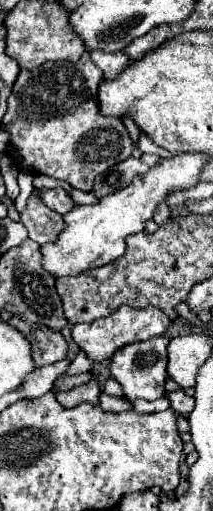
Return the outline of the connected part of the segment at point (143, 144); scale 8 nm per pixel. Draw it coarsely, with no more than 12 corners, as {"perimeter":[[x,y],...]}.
{"perimeter":[[143,132],[137,140],[141,152],[157,154],[161,158],[171,158],[173,154],[155,146]]}

